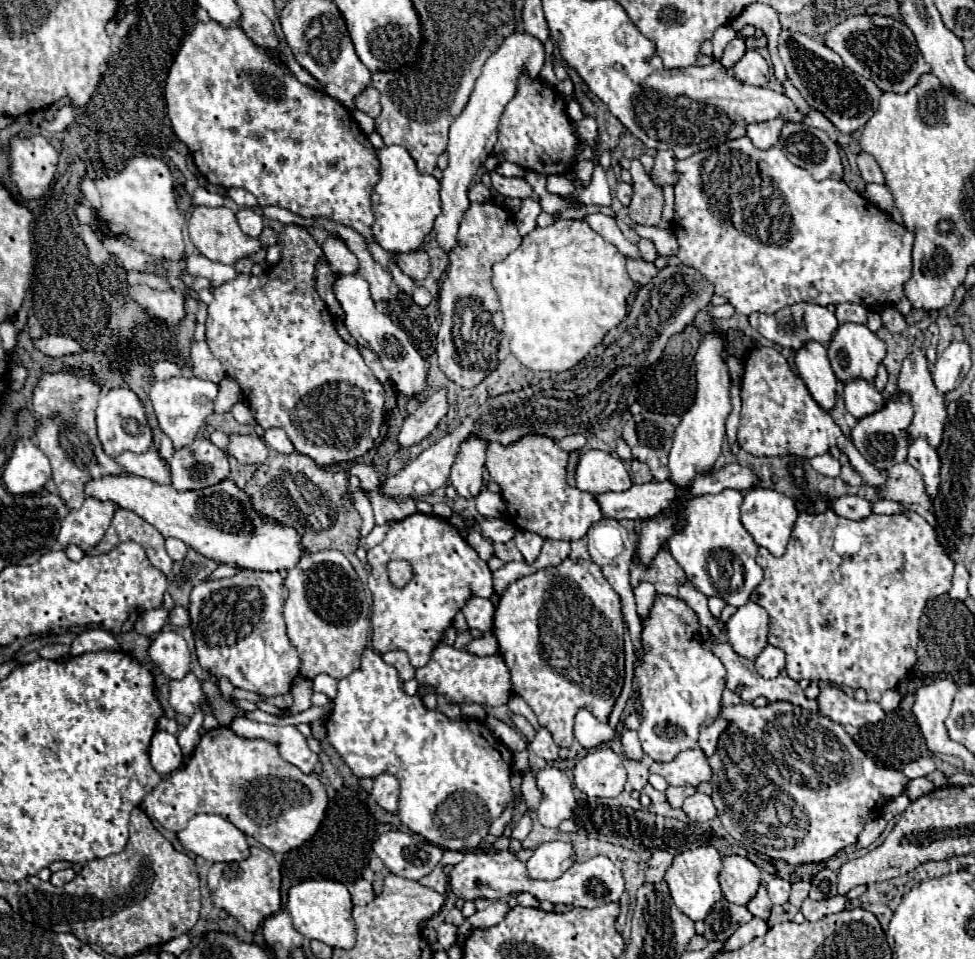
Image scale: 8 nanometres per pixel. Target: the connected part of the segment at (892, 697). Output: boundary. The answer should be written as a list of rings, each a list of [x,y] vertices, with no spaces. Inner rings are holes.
[[[896,689],[887,690],[887,693],[883,693],[883,699],[881,699],[881,707],[883,707],[883,711],[893,711],[895,707],[899,707],[903,695],[895,690]]]

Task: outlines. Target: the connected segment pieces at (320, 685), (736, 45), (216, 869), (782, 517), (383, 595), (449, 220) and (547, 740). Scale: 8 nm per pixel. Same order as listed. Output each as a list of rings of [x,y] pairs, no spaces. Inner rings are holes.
[[[319,675],[313,679],[313,691],[325,693],[329,699],[333,699],[337,695],[337,681],[331,679],[329,675]]]
[[[735,37],[727,47],[725,47],[725,53],[723,53],[723,67],[733,67],[741,57],[745,55],[745,39],[743,37]]]
[[[251,847],[249,859],[213,863],[207,875],[207,887],[211,891],[213,905],[235,917],[249,933],[255,933],[267,917],[281,911],[281,865],[267,849]]]
[[[749,489],[745,493],[743,505],[741,505],[741,523],[747,529],[747,533],[755,539],[759,547],[765,547],[775,557],[781,557],[785,553],[787,541],[791,537],[795,519],[797,519],[797,507],[795,499],[775,491],[775,489]]]
[[[413,513],[401,521],[393,521],[385,539],[367,551],[367,563],[371,567],[369,589],[373,591],[373,649],[381,655],[401,649],[409,655],[415,669],[431,659],[433,647],[471,595],[489,597],[493,593],[487,563],[479,559],[455,527],[433,515]],[[393,559],[405,559],[413,567],[413,579],[403,589],[389,583],[385,567]]]
[[[513,31],[507,39],[503,39],[501,47],[487,59],[487,63],[483,65],[483,73],[477,79],[475,89],[469,97],[469,103],[465,105],[461,115],[455,117],[455,121],[451,123],[449,147],[447,147],[449,165],[443,171],[443,179],[441,179],[441,203],[443,203],[441,207],[443,207],[443,213],[433,223],[435,239],[445,253],[449,253],[457,243],[459,223],[463,219],[463,213],[471,205],[471,201],[467,199],[469,183],[471,183],[475,171],[489,157],[489,153],[491,153],[491,149],[497,141],[497,123],[499,123],[499,117],[503,115],[505,105],[515,95],[517,77],[523,71],[527,71],[531,77],[539,77],[539,73],[543,69],[543,63],[545,63],[543,43],[539,43],[539,39],[535,39],[533,35],[527,35],[525,31]]]
[[[539,729],[537,731],[537,735],[535,735],[535,739],[533,739],[533,743],[529,745],[529,749],[535,753],[535,755],[539,755],[539,757],[543,757],[545,761],[561,761],[561,757],[559,757],[559,747],[555,745],[555,741],[553,741],[553,737],[551,737],[551,733],[547,731],[547,729]]]

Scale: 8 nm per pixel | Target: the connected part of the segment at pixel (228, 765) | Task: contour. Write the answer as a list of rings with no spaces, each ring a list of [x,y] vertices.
[[[217,727],[201,737],[201,743],[189,757],[185,769],[173,771],[169,777],[163,777],[161,783],[145,795],[141,807],[151,819],[157,819],[165,829],[173,833],[183,831],[183,827],[187,827],[187,821],[199,813],[221,815],[273,853],[287,853],[295,847],[301,847],[319,829],[321,821],[325,819],[327,791],[313,773],[305,775],[299,767],[281,759],[273,743],[265,739],[243,739],[229,727]]]

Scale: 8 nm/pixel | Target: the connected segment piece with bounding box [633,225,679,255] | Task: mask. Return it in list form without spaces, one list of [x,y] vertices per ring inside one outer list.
[[[633,225],[633,231],[639,237],[647,237],[655,243],[659,255],[677,255],[677,237],[673,229],[659,229],[659,227],[643,227],[643,225]]]

